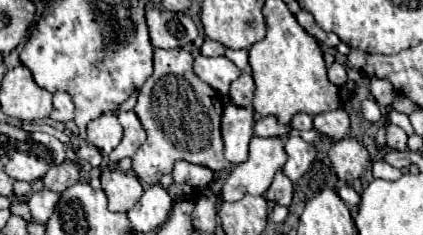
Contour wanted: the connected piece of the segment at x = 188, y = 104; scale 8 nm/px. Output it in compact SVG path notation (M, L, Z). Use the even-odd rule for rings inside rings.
M154 49L154 73L138 91L138 103L134 111L148 137L132 157L132 169L148 185L158 183L164 173L172 173L174 163L180 159L208 167L212 171L230 167L224 157L220 133L220 95L194 73L192 65L194 57L184 49Z

